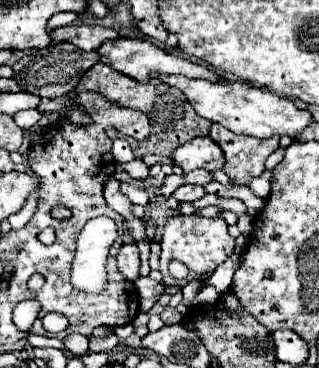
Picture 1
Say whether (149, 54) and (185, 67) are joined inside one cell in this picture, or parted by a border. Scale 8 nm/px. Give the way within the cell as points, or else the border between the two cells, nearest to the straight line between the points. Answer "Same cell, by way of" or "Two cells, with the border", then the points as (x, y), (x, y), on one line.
Same cell, by way of (167, 63)

